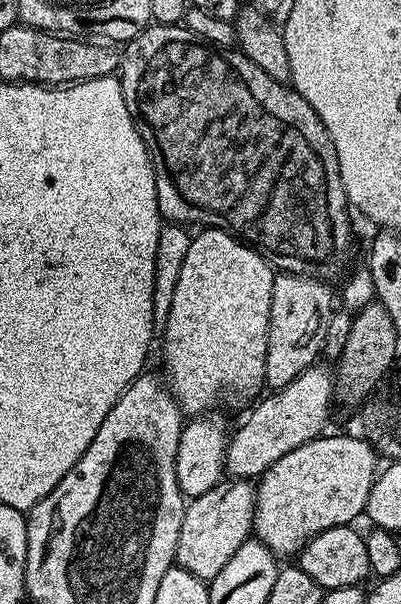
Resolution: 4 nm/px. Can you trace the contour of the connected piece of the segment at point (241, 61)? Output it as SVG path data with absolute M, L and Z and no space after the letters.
M150 25L144 31L140 31L134 39L128 40L124 47L119 72L121 88L127 101L127 113L131 113L139 137L144 141L145 148L149 151L149 159L153 162L157 204L162 220L176 221L181 225L201 222L201 225L228 229L240 236L244 242L256 245L266 252L274 251L277 255L297 254L309 263L337 263L348 253L349 242L353 239L353 231L349 228L351 211L347 206L345 186L341 184L335 145L315 109L307 105L307 101L298 91L293 90L292 86L267 77L267 73L263 73L263 69L259 69L255 61L242 55L240 50L218 49L184 25Z

